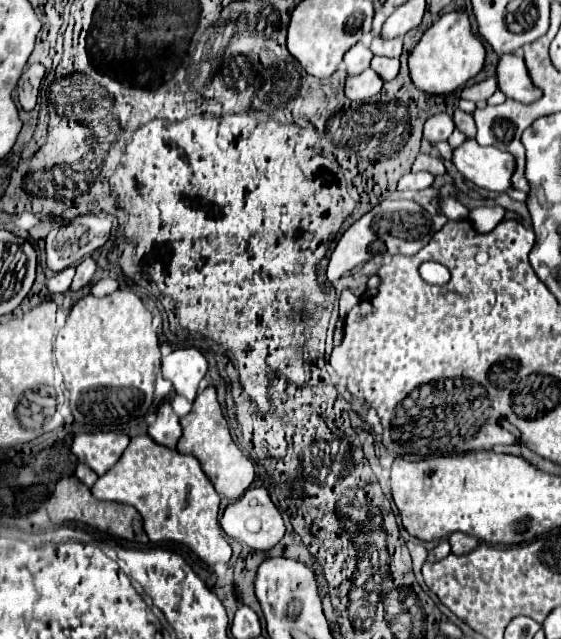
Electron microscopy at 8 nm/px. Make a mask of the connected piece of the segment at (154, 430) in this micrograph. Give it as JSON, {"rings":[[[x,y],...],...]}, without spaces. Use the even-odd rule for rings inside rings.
{"rings":[[[169,403],[161,405],[155,423],[149,425],[149,435],[159,445],[165,445],[171,449],[177,445],[177,439],[181,437],[181,425],[179,425],[179,417],[173,413]]]}

